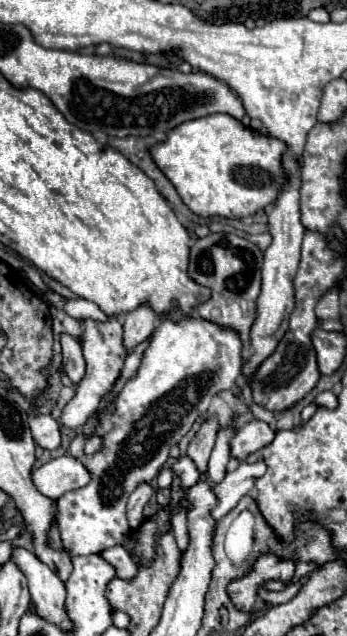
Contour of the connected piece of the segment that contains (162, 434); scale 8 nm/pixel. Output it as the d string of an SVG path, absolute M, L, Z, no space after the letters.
M184 318L180 322L162 320L150 336L150 342L144 350L142 364L134 378L126 382L126 386L114 394L114 410L104 408L98 416L96 436L102 438L102 448L96 454L84 452L86 434L76 432L70 440L68 456L76 458L90 472L90 482L84 488L70 490L56 500L56 520L62 536L62 544L70 550L72 556L88 556L100 554L110 546L120 546L130 532L126 520L126 502L130 494L142 482L152 482L170 456L170 448L180 442L180 438L190 430L194 420L208 410L210 400L222 392L230 390L236 384L242 366L242 340L236 332L224 330L214 322L202 318Z

